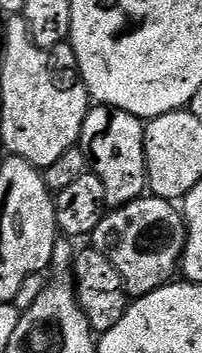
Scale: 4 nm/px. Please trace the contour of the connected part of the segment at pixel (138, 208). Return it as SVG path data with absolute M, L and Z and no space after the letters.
M146 194L122 208L106 211L91 234L91 244L119 270L126 293L136 298L162 288L178 275L185 254L185 233L182 209L174 201Z

